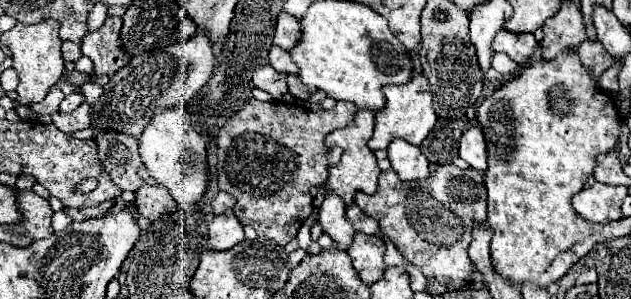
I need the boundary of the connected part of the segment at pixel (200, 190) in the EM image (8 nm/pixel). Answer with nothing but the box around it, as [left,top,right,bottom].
[138,108,208,214]

